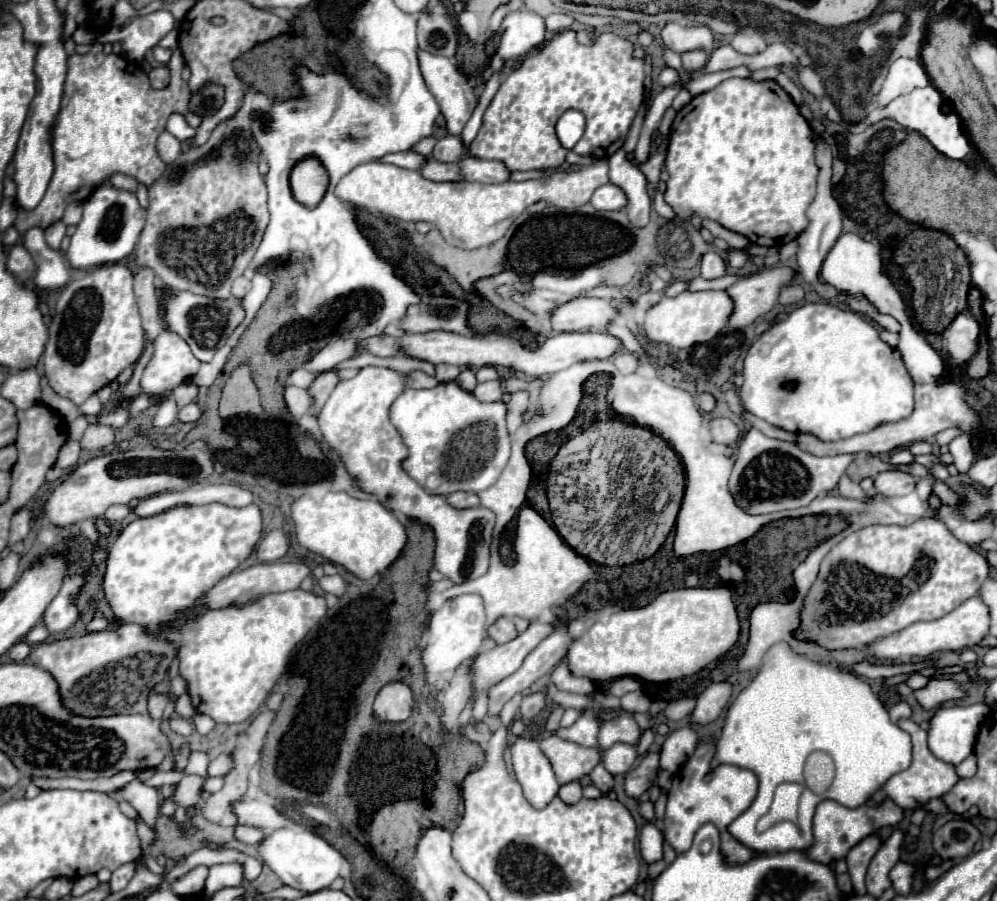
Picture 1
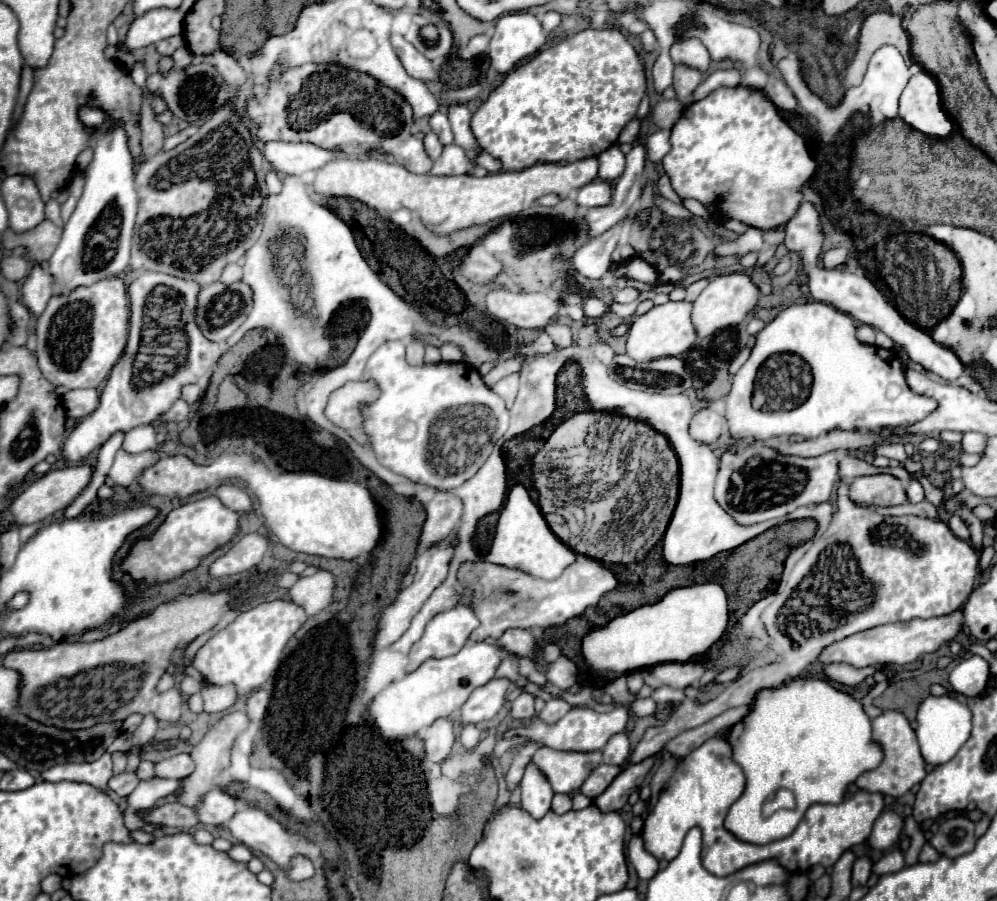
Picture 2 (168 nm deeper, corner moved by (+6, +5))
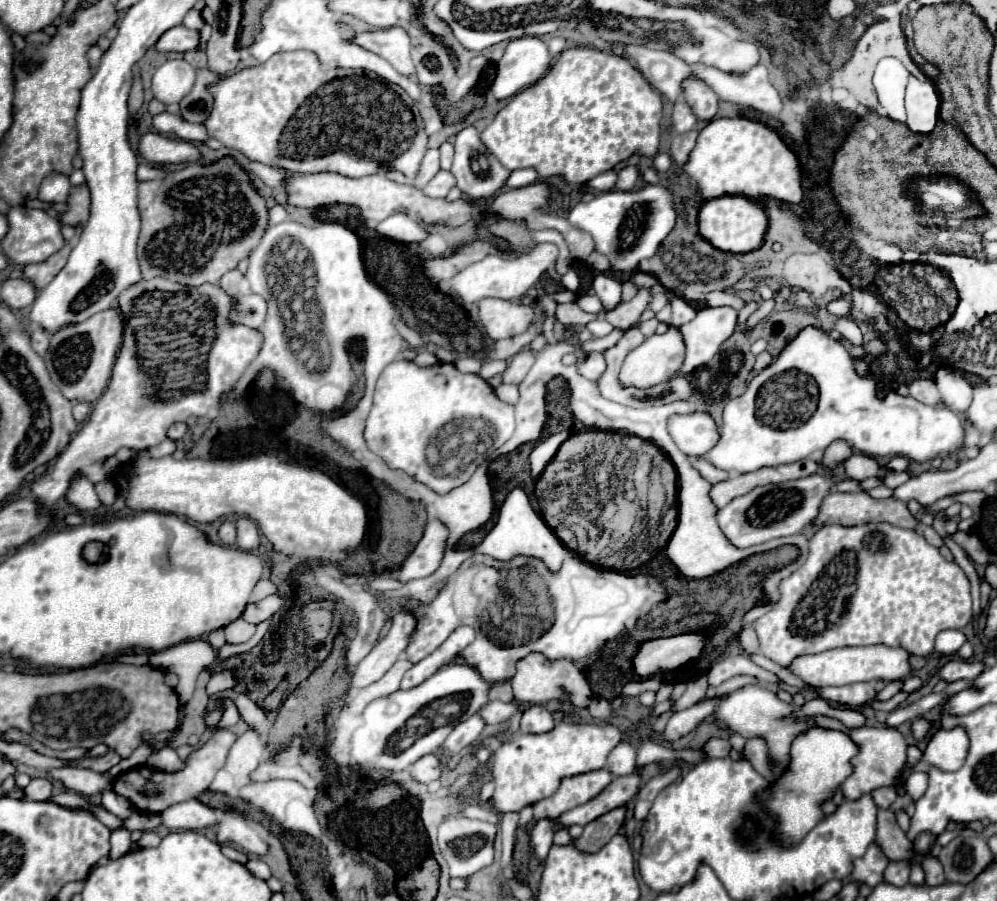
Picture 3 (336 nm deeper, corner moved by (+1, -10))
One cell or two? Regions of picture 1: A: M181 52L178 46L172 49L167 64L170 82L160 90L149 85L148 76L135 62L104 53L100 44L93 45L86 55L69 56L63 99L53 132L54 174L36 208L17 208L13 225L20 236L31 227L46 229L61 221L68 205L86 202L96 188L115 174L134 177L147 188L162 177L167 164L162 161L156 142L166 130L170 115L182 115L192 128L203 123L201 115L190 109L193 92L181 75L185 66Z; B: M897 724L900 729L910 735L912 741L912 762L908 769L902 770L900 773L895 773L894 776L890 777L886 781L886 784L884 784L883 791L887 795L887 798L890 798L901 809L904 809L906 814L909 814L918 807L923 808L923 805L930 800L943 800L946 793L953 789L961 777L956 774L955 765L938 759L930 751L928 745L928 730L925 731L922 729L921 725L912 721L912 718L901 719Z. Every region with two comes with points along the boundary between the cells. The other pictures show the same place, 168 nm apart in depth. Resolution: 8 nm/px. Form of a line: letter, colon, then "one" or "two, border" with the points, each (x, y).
A: one
B: one

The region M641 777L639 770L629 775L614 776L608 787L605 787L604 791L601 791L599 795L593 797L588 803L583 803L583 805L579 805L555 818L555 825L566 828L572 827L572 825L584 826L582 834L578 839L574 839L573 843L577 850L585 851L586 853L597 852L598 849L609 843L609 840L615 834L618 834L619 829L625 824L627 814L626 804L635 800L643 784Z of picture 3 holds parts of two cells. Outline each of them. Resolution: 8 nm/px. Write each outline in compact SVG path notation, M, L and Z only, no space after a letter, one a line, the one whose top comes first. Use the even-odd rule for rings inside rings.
M639 770L629 775L614 776L608 787L588 803L583 803L555 818L555 825L566 828L572 825L585 826L608 811L626 806L630 801L635 800L643 784L641 777Z
M621 806L587 823L579 838L574 839L573 843L577 850L586 853L597 852L619 833L619 829L625 824L626 814L627 807Z

